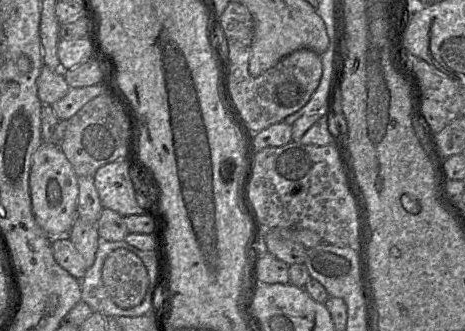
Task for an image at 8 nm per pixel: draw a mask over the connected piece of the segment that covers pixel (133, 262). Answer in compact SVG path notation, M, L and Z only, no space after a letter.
M124 248L107 256L102 280L111 300L123 309L139 305L149 285L148 272L141 259Z

